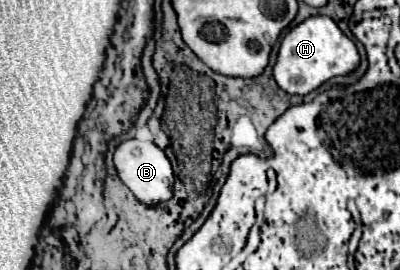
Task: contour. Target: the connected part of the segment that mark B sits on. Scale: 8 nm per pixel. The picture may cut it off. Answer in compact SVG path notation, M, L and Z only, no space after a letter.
M127 139L117 145L113 153L113 161L119 173L119 179L133 191L133 195L145 203L145 205L155 205L171 197L171 185L173 185L173 169L165 153L149 141L139 141L139 139Z

